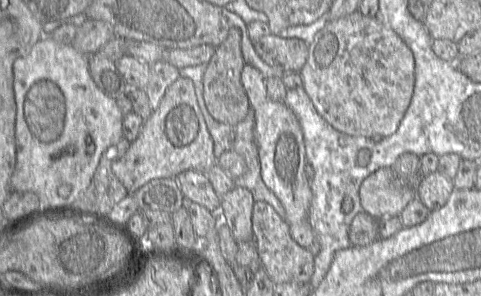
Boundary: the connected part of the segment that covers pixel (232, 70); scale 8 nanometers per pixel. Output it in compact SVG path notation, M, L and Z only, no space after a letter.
M231 28L225 41L216 47L203 76L203 97L208 112L218 122L235 126L250 110L250 102L241 82L245 65L241 51L241 31Z

